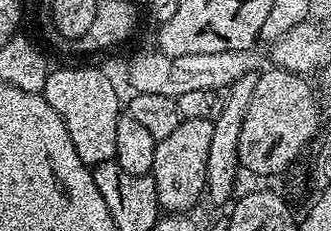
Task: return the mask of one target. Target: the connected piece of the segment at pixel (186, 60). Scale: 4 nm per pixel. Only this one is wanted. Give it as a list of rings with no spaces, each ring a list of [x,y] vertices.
[[[221,51],[202,55],[177,55],[170,57],[161,52],[136,52],[135,68],[132,77],[139,89],[145,89],[149,95],[169,95],[178,98],[189,91],[224,90],[236,82],[241,75],[252,70],[247,53]]]

